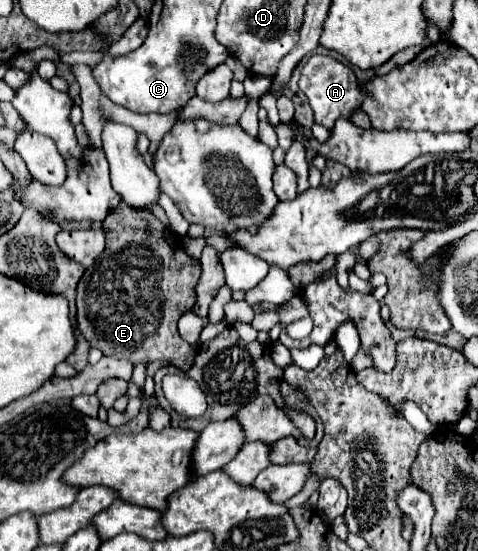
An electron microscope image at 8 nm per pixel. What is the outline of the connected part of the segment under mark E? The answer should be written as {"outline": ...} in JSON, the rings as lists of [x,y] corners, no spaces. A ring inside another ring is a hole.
{"outline":[[[124,201],[110,211],[102,227],[106,233],[106,249],[96,263],[84,271],[76,291],[76,319],[84,339],[104,355],[116,359],[126,359],[130,363],[166,359],[186,373],[194,363],[194,347],[176,333],[176,321],[196,305],[196,283],[200,279],[198,261],[190,259],[184,247],[180,255],[180,239],[168,235],[164,225],[150,211],[134,211],[132,207],[126,207]]]}

